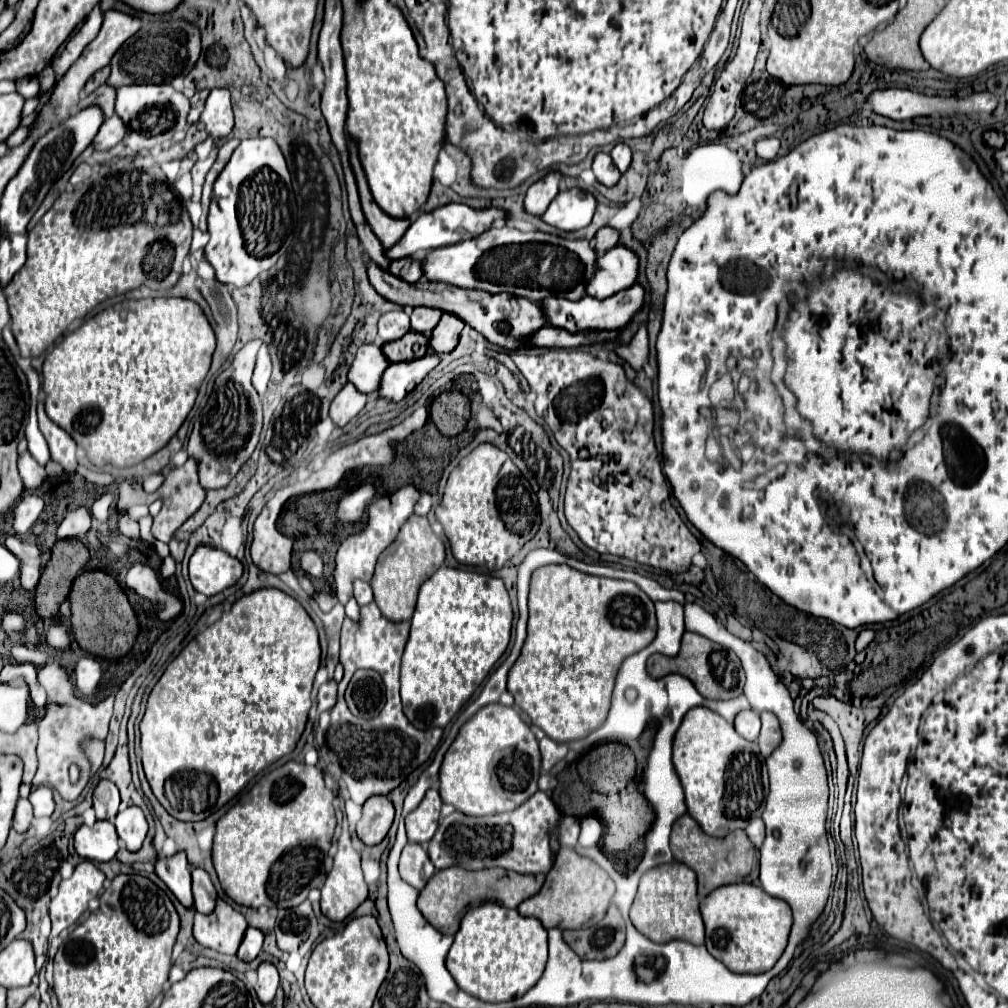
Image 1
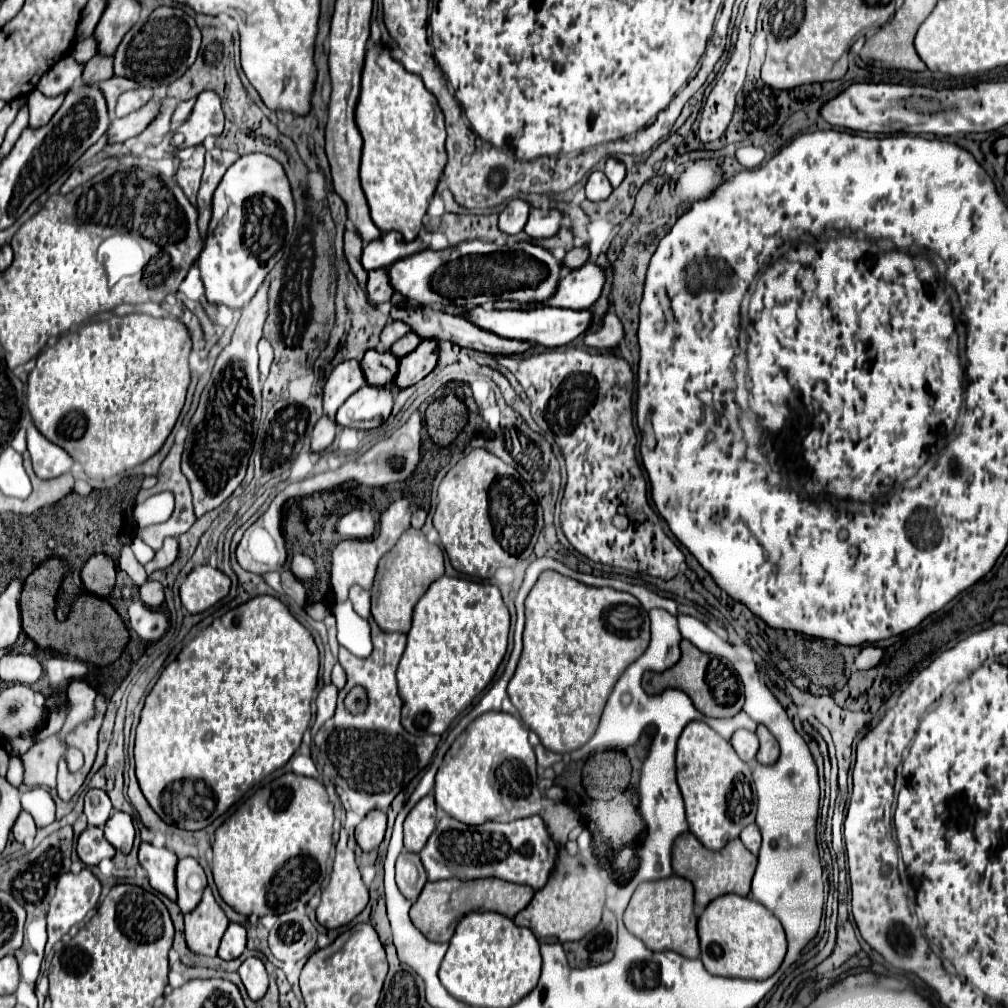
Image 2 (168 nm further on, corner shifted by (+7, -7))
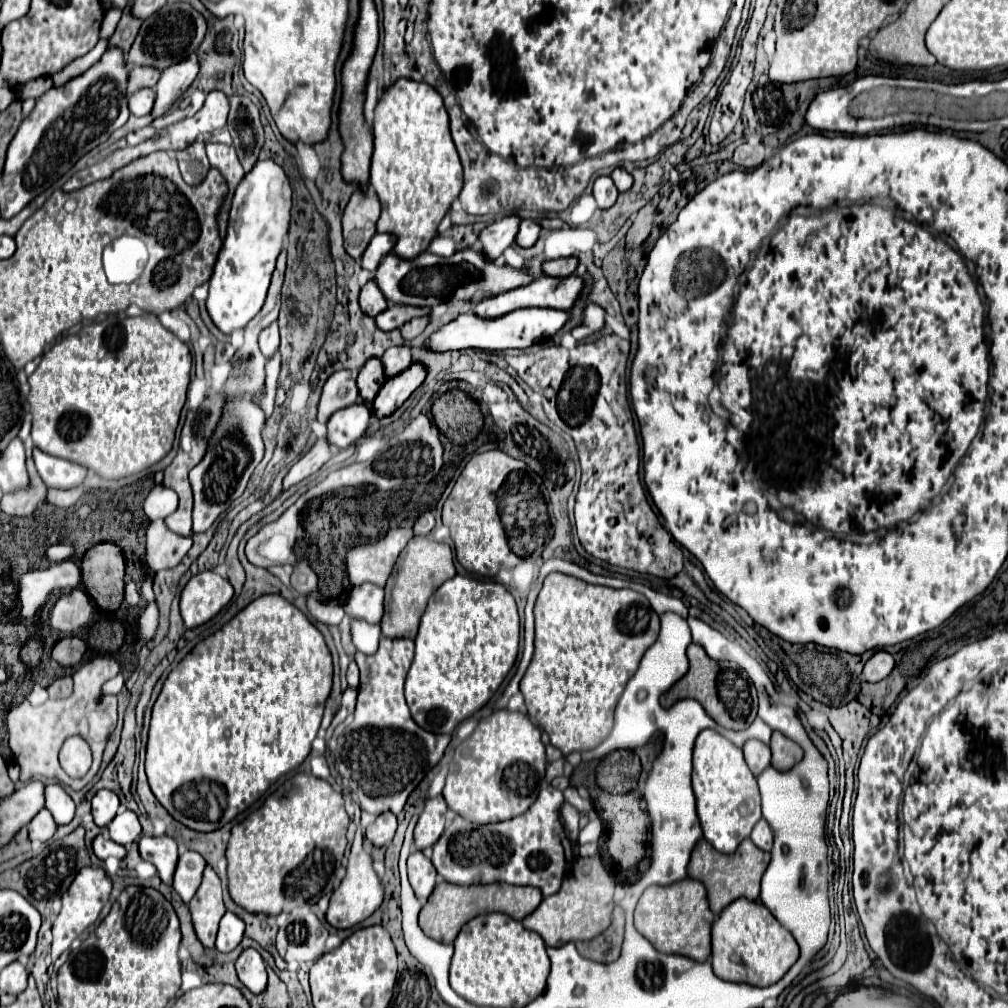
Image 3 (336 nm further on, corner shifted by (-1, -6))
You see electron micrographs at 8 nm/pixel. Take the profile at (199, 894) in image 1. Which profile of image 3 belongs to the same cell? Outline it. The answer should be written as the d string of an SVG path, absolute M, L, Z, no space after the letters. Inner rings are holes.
M184 851L178 857L172 887L182 897L184 903L190 903L190 899L194 897L194 891L198 891L198 883L202 881L204 867L206 867L206 861L202 859L202 855L194 851Z

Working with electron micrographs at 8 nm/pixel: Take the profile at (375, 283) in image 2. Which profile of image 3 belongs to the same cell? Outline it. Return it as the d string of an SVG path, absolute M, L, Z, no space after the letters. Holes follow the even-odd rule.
M368 281L362 291L360 291L360 297L358 297L358 303L360 303L360 309L364 315L368 317L376 317L378 313L382 313L388 303L384 299L384 295L378 291L378 285L374 281Z

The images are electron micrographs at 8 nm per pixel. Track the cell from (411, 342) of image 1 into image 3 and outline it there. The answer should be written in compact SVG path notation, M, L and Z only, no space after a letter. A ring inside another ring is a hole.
M370 359L366 363L366 367L362 367L362 371L358 373L358 379L356 379L360 399L364 403L372 403L374 395L382 387L382 383L384 383L384 379L382 379L382 365L380 365L380 361L378 359Z

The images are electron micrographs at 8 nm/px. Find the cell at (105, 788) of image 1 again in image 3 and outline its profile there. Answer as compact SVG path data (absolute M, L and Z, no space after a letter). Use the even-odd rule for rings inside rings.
M100 789L100 791L92 797L94 823L96 823L98 827L106 827L106 825L114 819L114 815L116 815L116 811L118 811L118 805L120 805L120 801L118 801L118 797L114 795L114 791L110 791L110 789Z

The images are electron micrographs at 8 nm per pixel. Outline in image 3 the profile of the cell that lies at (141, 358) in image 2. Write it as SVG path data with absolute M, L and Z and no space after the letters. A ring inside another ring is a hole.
M146 313L142 317L110 315L100 323L84 325L78 333L66 335L50 351L46 351L42 355L42 361L36 367L36 371L28 377L28 383L30 383L28 403L30 403L30 413L32 413L32 441L34 441L34 447L38 447L40 451L46 451L48 455L62 457L62 459L68 459L72 463L84 465L88 469L92 467L102 479L122 479L122 477L128 477L128 475L134 475L134 473L140 473L140 471L152 467L162 457L166 457L168 451L172 449L176 425L178 425L178 419L180 419L180 411L182 411L184 401L186 401L186 387L190 383L190 367L192 367L192 355L190 355L188 345L182 343L178 337L174 337L168 329L164 329L160 325L158 317L152 315L152 313Z

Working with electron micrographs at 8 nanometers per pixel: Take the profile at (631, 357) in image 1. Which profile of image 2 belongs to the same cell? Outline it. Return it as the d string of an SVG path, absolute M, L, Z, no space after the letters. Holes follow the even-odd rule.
M608 312L604 318L604 326L598 332L588 332L584 336L584 344L594 350L616 350L624 340L624 326L614 312Z

